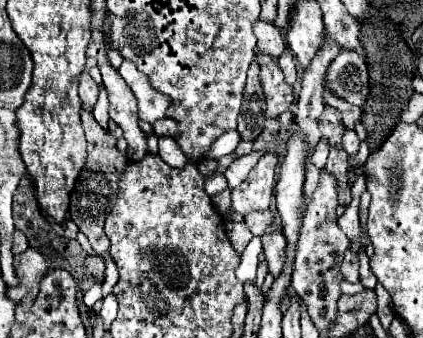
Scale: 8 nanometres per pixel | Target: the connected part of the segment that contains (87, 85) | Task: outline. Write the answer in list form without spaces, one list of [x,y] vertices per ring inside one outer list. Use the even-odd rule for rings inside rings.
[[[83,72],[83,74],[79,76],[79,96],[81,96],[83,106],[87,106],[89,110],[93,110],[95,100],[97,100],[97,92],[99,92],[97,82],[91,78],[89,72]]]

